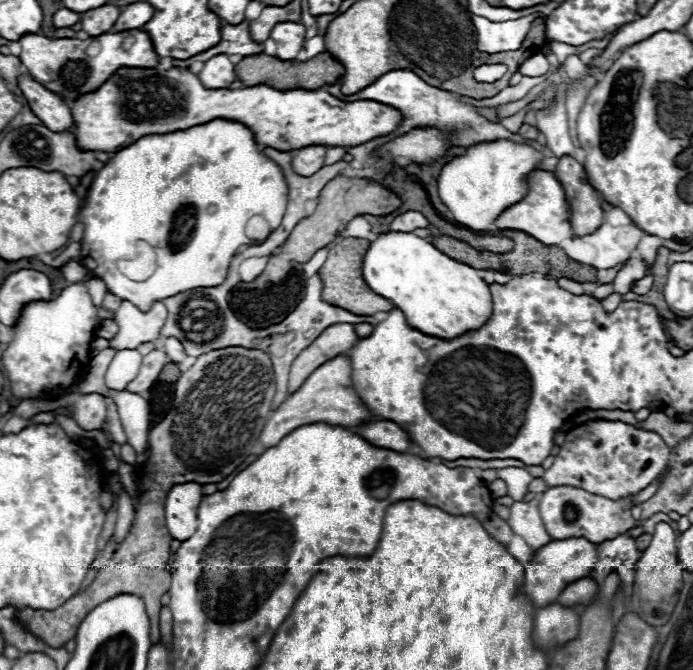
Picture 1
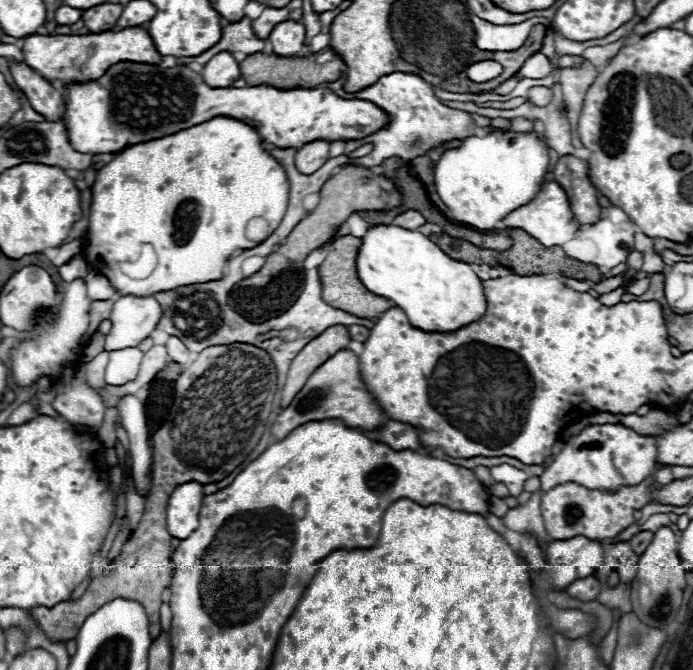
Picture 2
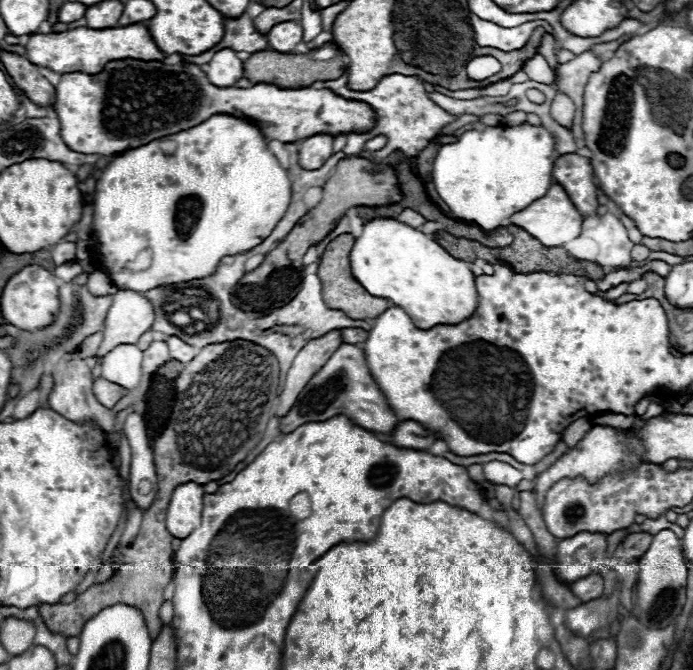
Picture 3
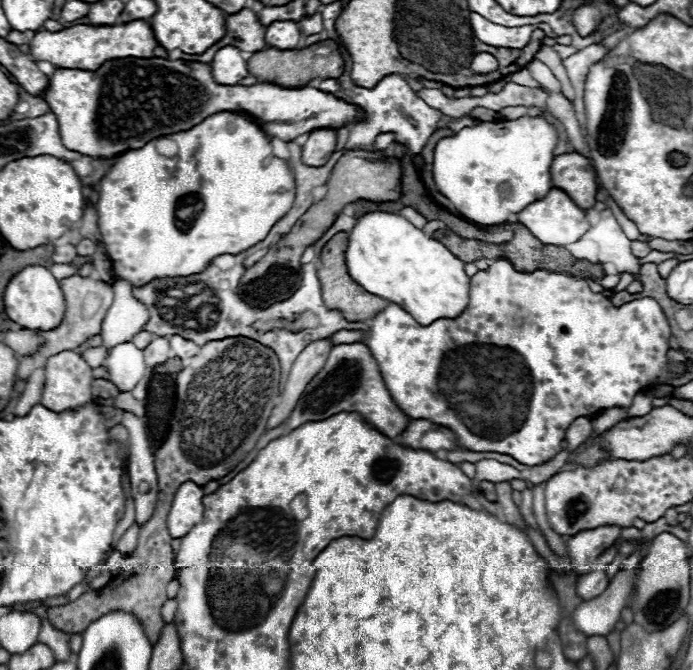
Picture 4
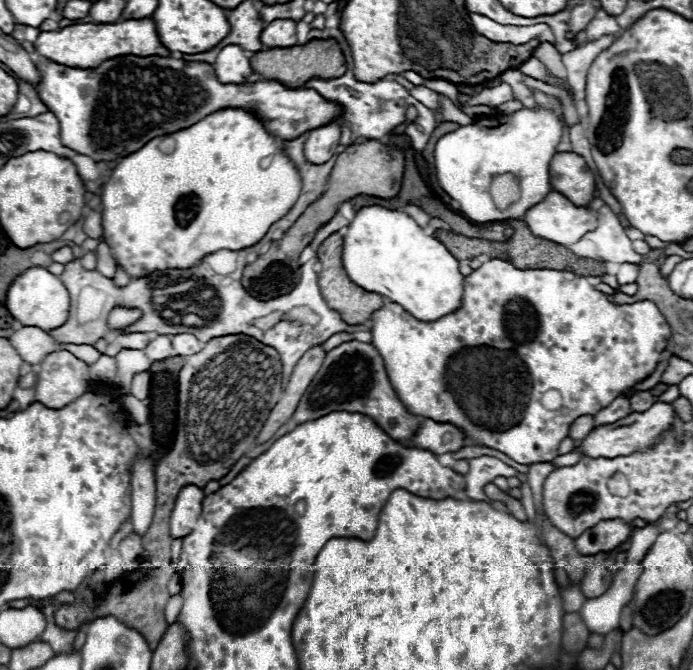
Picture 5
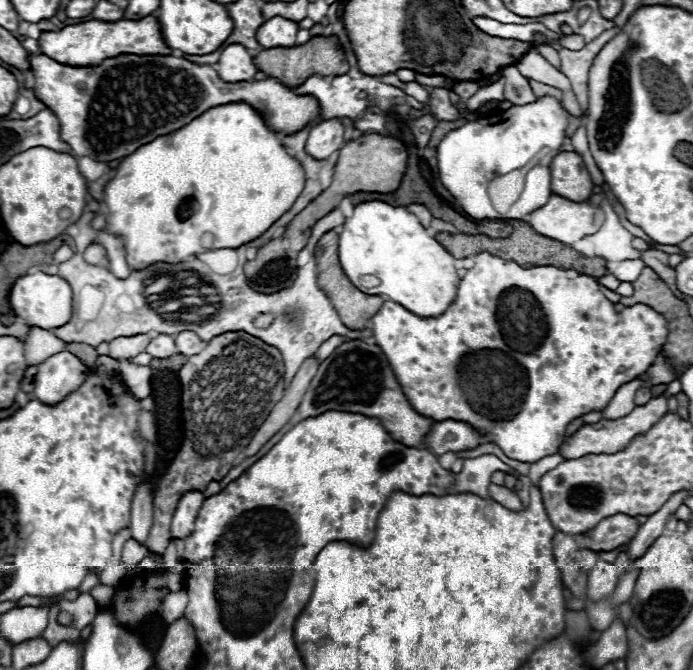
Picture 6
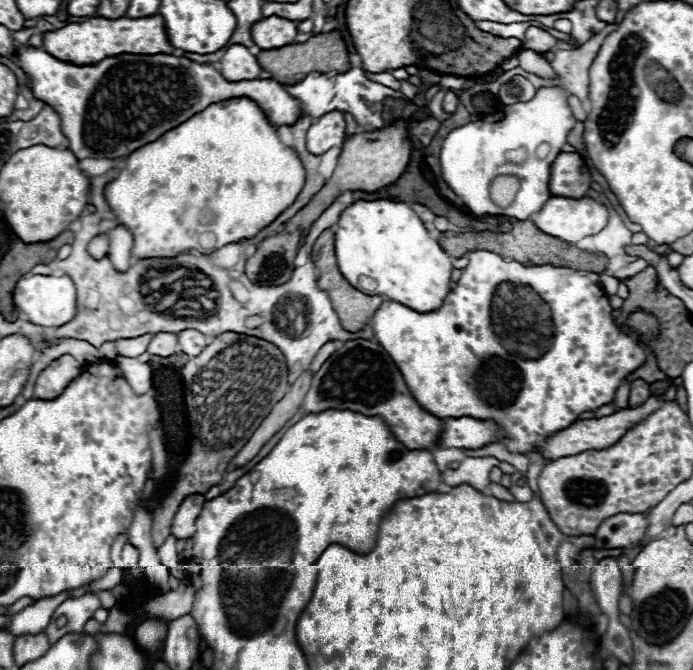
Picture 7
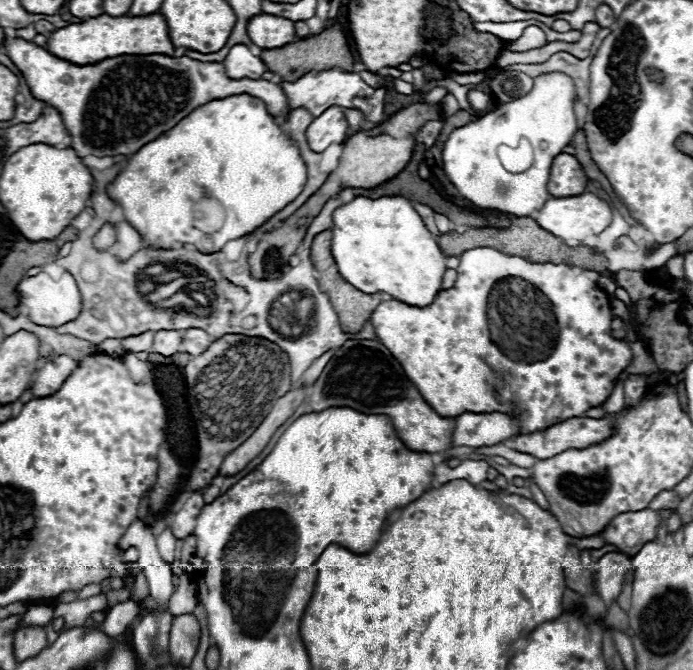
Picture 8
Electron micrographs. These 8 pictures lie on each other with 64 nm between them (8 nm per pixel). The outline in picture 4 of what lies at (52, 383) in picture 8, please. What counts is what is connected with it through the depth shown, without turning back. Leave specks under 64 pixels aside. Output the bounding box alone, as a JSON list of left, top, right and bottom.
[42,352,92,412]

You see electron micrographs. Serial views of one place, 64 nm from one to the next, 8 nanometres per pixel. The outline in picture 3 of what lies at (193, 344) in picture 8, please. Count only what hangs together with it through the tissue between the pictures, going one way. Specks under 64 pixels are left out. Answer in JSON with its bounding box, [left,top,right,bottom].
[166,336,198,364]

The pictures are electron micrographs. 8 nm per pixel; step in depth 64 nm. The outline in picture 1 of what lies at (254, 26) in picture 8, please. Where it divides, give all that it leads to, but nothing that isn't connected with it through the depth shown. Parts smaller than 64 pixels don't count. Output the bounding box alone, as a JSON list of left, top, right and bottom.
[270,22,306,60]

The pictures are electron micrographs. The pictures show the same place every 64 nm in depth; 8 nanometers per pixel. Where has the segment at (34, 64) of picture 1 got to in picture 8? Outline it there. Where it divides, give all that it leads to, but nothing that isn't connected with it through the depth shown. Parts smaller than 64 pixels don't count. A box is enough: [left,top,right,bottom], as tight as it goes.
[46,14,174,64]

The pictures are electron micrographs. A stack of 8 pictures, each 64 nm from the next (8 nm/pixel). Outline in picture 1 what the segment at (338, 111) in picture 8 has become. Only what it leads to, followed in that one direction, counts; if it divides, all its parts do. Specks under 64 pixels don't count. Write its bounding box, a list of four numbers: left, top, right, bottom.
[292,146,326,176]

